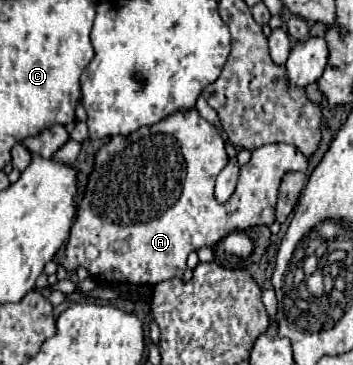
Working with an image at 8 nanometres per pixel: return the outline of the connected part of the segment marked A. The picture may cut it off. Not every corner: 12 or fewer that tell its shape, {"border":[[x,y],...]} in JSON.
{"border":[[195,107],[113,137],[61,263],[157,285],[275,221],[287,143],[217,203],[223,133]]}

